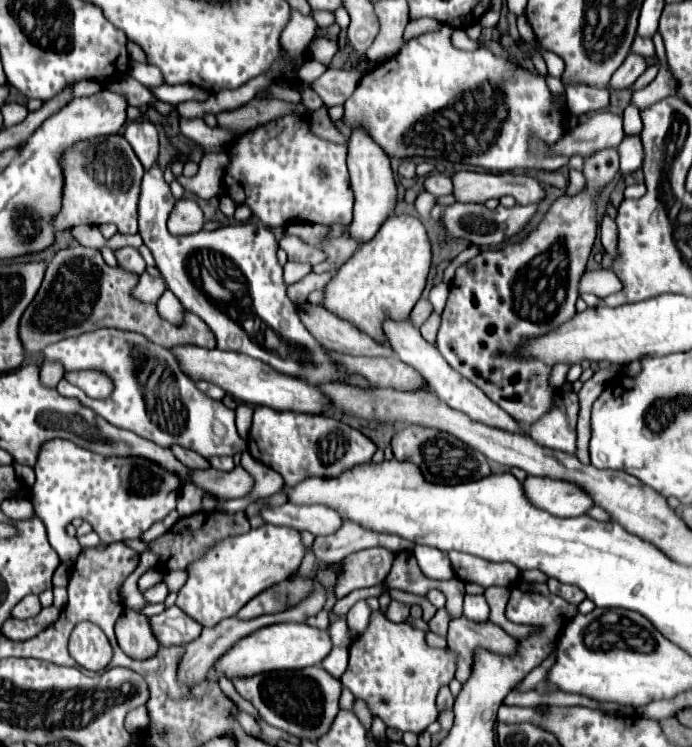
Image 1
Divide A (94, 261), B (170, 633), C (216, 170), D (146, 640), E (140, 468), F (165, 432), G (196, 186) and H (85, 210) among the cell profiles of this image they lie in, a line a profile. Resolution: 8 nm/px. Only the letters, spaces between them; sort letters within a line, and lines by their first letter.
A
B
C G
D
E
F
H

